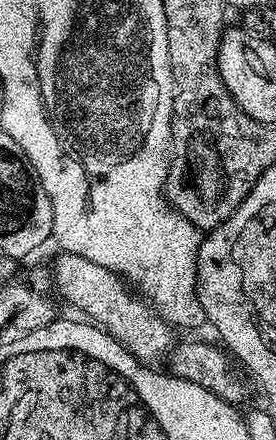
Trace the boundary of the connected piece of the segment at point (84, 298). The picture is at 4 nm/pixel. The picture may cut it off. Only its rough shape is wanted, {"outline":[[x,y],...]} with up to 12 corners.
{"outline":[[60,251],[60,294],[144,364],[173,330],[118,274]]}

